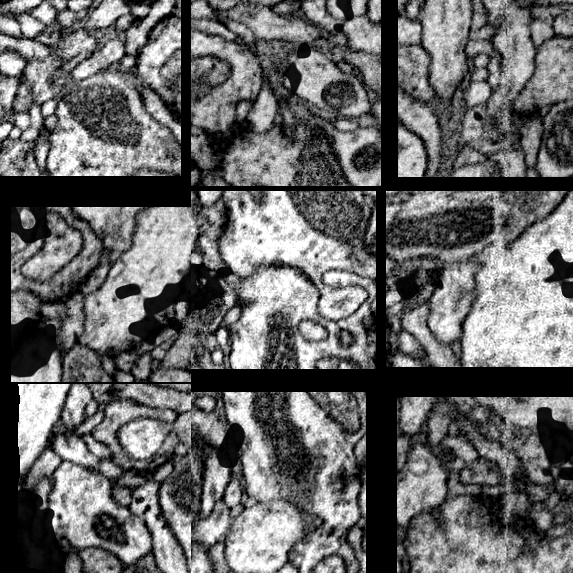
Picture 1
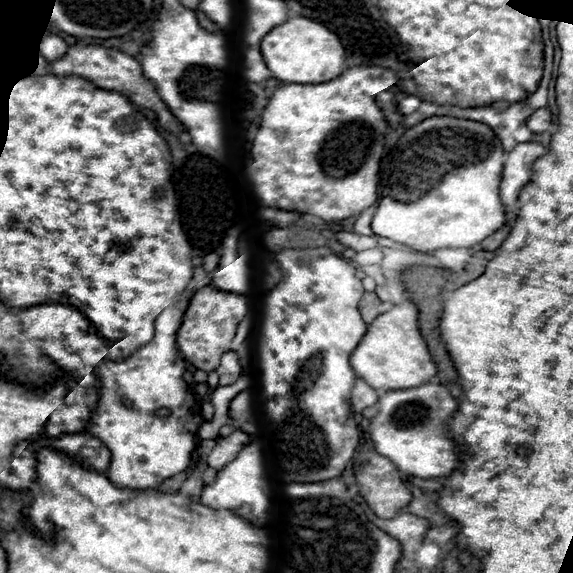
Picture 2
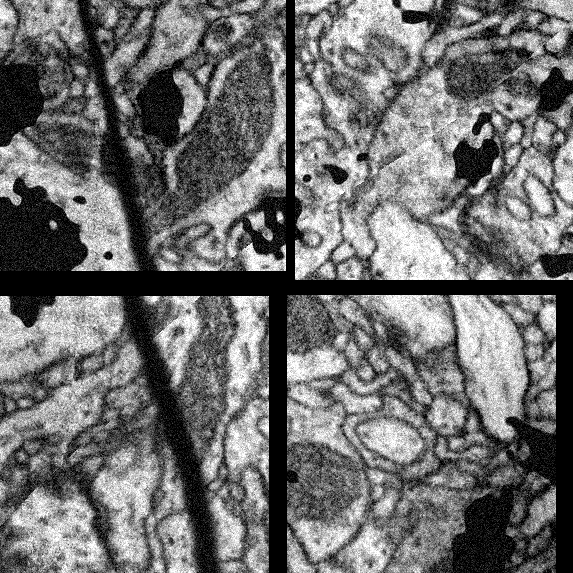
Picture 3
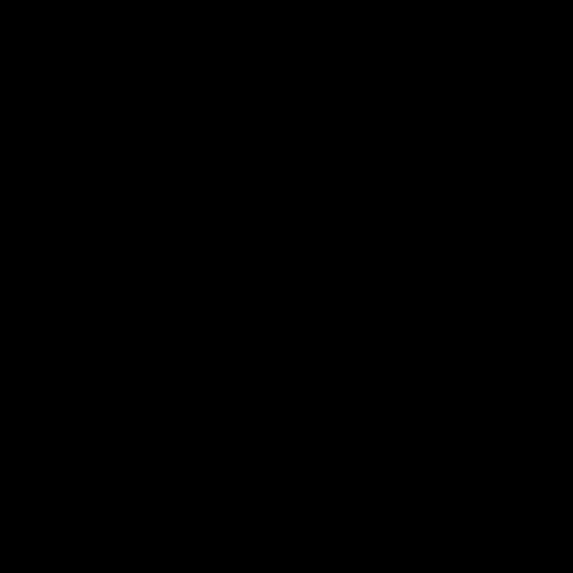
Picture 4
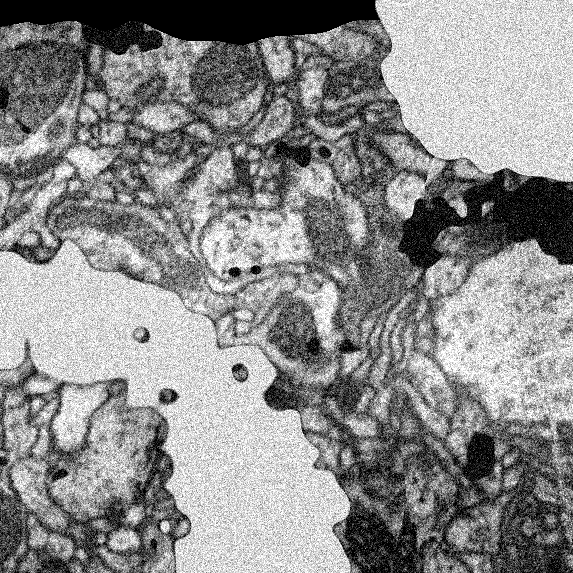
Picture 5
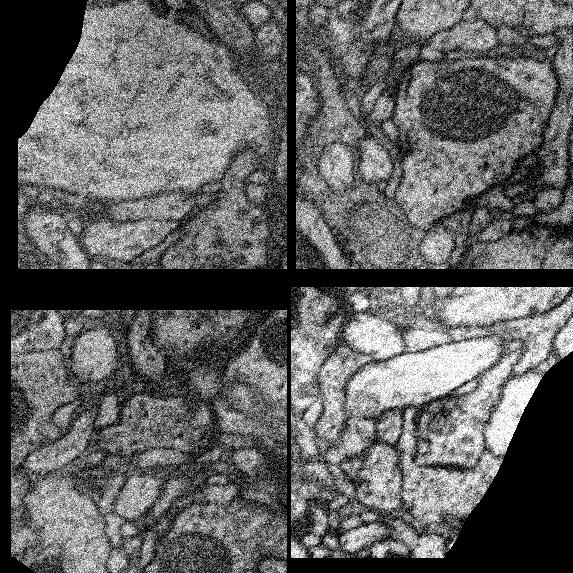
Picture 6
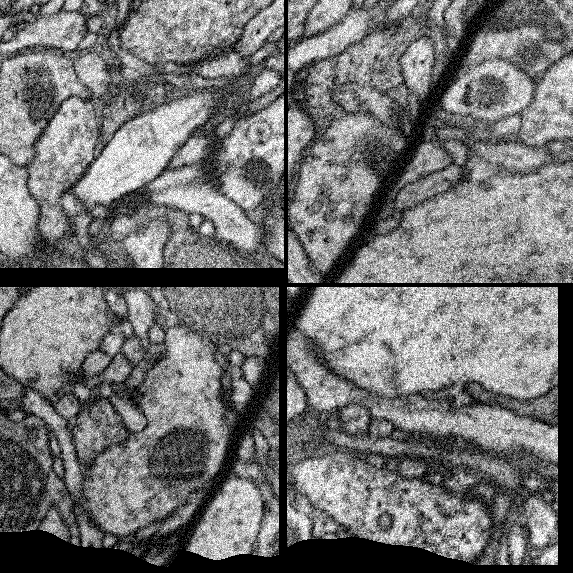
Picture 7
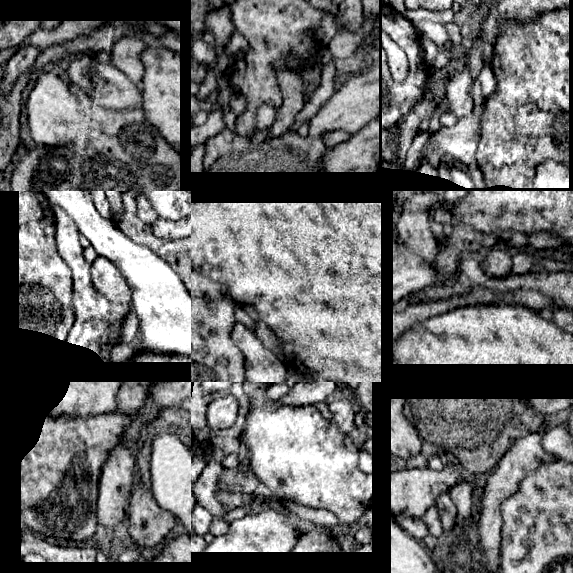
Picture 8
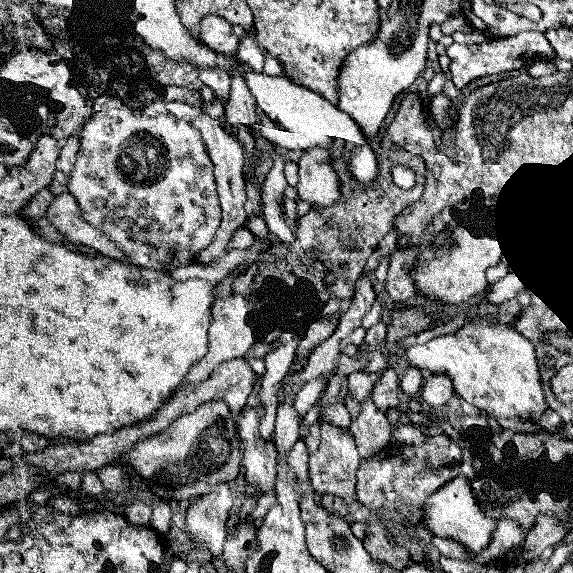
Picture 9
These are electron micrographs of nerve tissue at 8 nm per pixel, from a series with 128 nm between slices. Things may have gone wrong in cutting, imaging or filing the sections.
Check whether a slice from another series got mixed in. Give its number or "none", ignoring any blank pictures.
2

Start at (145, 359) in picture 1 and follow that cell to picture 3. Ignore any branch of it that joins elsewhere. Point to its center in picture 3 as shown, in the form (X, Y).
(376, 359)

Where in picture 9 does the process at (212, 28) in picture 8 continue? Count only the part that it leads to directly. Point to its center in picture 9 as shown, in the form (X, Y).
(370, 430)

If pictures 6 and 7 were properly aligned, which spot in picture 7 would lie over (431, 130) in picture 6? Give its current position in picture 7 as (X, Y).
(207, 419)

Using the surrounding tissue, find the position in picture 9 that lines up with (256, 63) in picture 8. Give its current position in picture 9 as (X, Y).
(334, 403)

